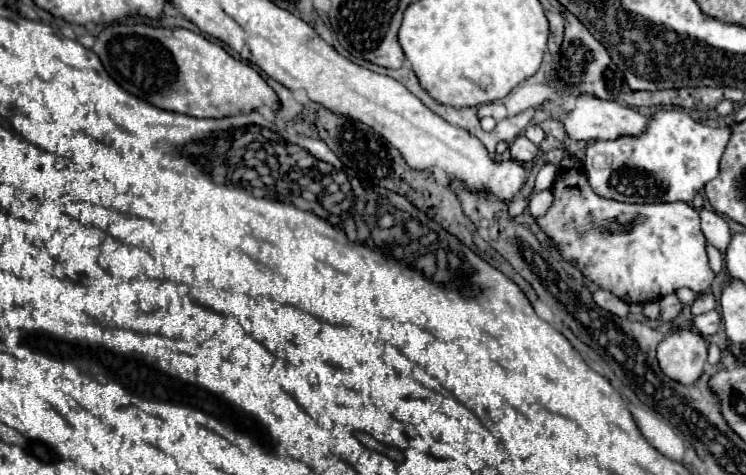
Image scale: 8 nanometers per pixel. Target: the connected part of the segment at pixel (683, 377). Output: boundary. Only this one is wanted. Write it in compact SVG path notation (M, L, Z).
M676 330L658 344L662 372L680 384L694 384L706 364L708 342L696 330Z

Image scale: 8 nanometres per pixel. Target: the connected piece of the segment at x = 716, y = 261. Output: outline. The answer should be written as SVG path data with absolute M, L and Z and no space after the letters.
M706 242L706 252L708 252L708 260L710 260L710 268L718 274L720 270L722 270L722 254L712 246L712 244L708 244Z

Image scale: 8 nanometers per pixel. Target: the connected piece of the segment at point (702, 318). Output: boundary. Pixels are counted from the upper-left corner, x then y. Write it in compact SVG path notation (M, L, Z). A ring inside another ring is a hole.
M712 310L712 312L706 312L706 314L694 316L692 324L702 336L712 336L720 330L720 314L716 310Z

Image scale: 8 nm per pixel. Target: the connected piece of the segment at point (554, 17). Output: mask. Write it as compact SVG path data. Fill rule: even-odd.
M546 12L548 20L550 20L550 38L548 38L548 50L552 54L556 54L560 50L562 44L562 36L564 36L564 16L560 12Z

